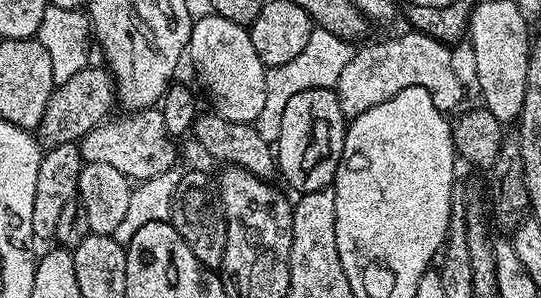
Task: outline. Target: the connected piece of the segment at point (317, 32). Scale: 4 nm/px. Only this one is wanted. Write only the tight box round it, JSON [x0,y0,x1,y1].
[253,27,352,145]

